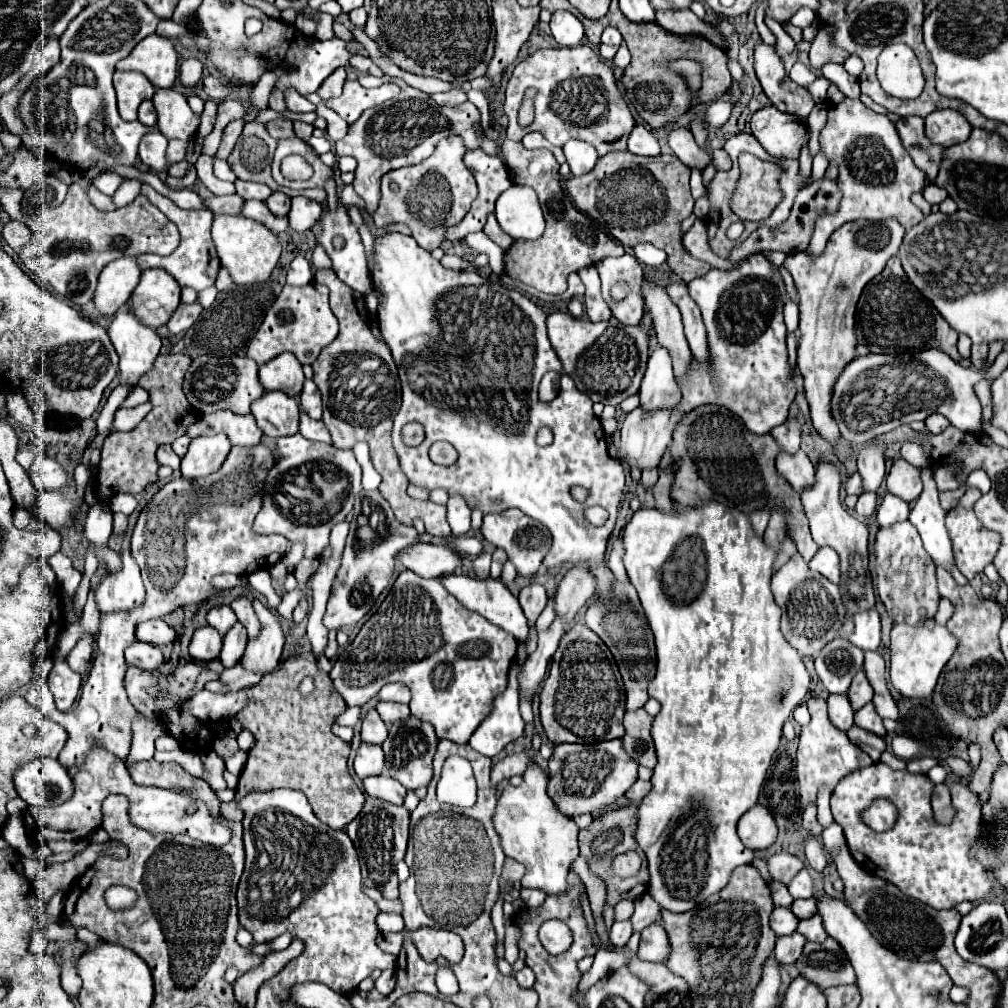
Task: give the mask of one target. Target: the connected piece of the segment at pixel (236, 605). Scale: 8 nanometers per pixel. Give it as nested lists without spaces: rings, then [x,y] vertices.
[[[234,599],[234,601],[230,603],[230,607],[234,609],[238,621],[246,627],[248,637],[250,637],[250,639],[258,637],[260,631],[262,631],[262,625],[260,625],[260,621],[258,621],[258,617],[256,617],[256,613],[254,613],[254,609],[252,609],[252,601],[250,601],[250,599]]]

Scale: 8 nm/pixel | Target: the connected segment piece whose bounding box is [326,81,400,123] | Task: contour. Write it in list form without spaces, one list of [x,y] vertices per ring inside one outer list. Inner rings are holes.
[[[346,81],[344,93],[336,99],[328,99],[326,107],[334,109],[346,123],[354,123],[362,115],[362,111],[366,111],[374,105],[382,105],[382,103],[394,99],[398,93],[400,91],[394,83],[366,89],[358,81]]]

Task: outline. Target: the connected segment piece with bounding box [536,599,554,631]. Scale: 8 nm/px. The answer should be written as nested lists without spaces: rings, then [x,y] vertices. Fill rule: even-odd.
[[[550,599],[548,605],[546,605],[546,609],[542,611],[542,615],[540,615],[538,621],[536,621],[536,631],[544,631],[544,629],[548,629],[552,621],[554,621],[554,607],[552,607],[552,599]]]

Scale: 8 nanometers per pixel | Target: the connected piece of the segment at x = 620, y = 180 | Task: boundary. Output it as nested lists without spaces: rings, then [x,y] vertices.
[[[608,153],[600,157],[596,167],[582,175],[564,181],[566,193],[578,211],[596,221],[610,223],[610,235],[626,247],[638,243],[652,243],[668,253],[668,267],[686,283],[710,271],[710,265],[696,261],[680,247],[680,223],[692,213],[694,199],[690,195],[690,169],[686,169],[674,155],[638,157],[632,153]]]

